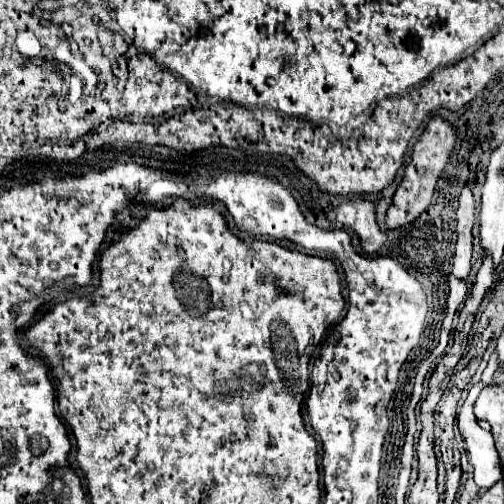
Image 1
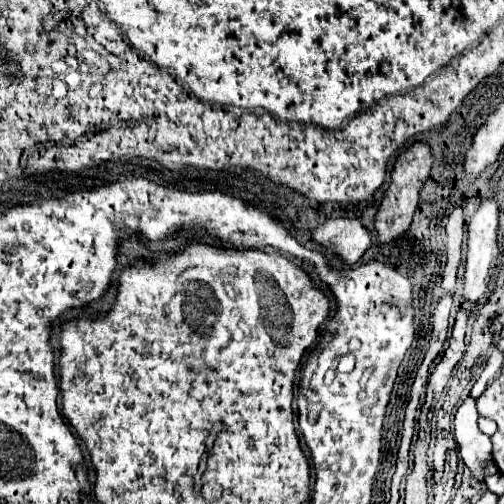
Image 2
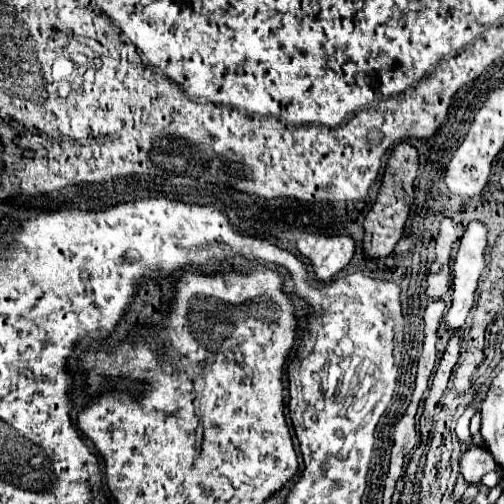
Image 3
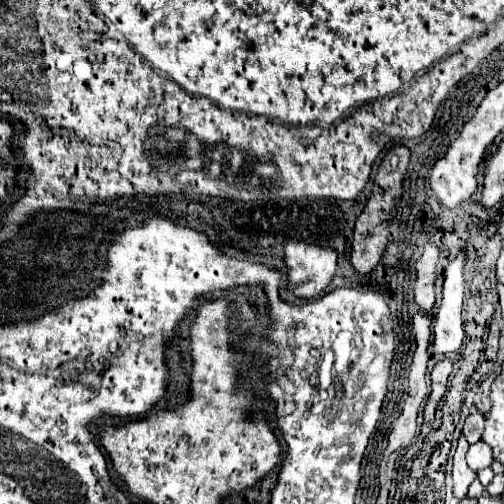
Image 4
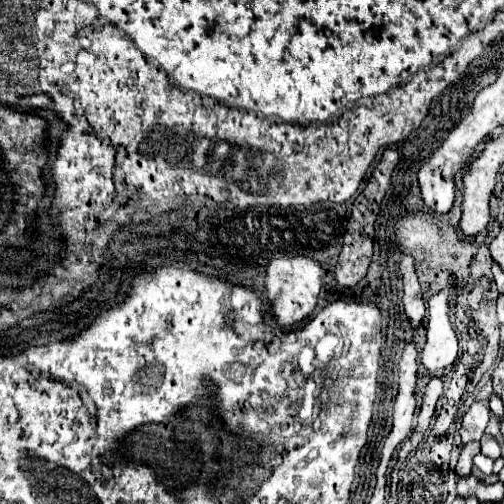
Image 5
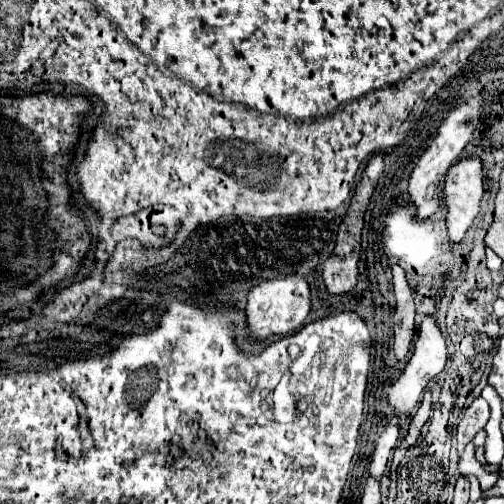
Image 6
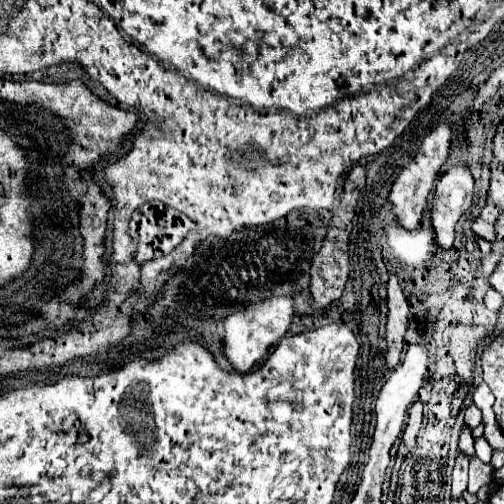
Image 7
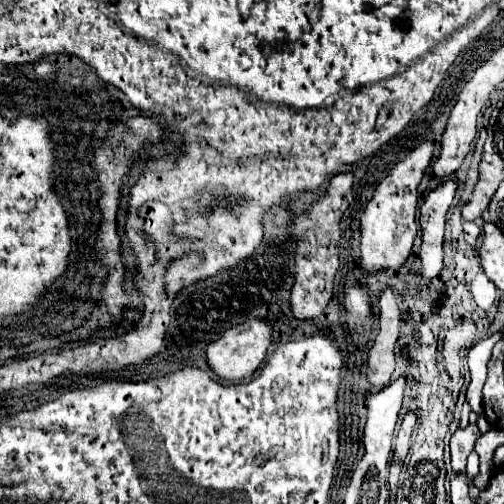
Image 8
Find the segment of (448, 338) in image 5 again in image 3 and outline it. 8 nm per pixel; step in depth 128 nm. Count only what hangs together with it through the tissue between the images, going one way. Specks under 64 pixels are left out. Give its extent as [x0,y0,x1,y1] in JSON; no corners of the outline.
[444,222,488,332]

